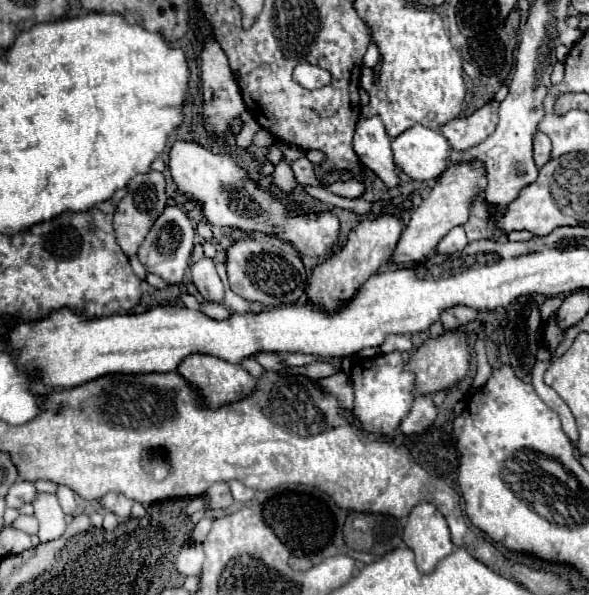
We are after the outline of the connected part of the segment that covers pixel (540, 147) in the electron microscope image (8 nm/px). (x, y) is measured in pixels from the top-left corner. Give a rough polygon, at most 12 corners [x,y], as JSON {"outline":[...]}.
{"outline":[[537,131],[533,157],[539,167],[551,159],[551,141]]}

